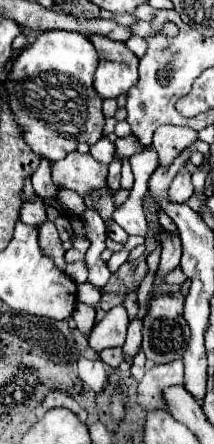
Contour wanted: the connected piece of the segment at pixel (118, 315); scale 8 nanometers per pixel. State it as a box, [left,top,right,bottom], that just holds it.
[89,305,129,351]

